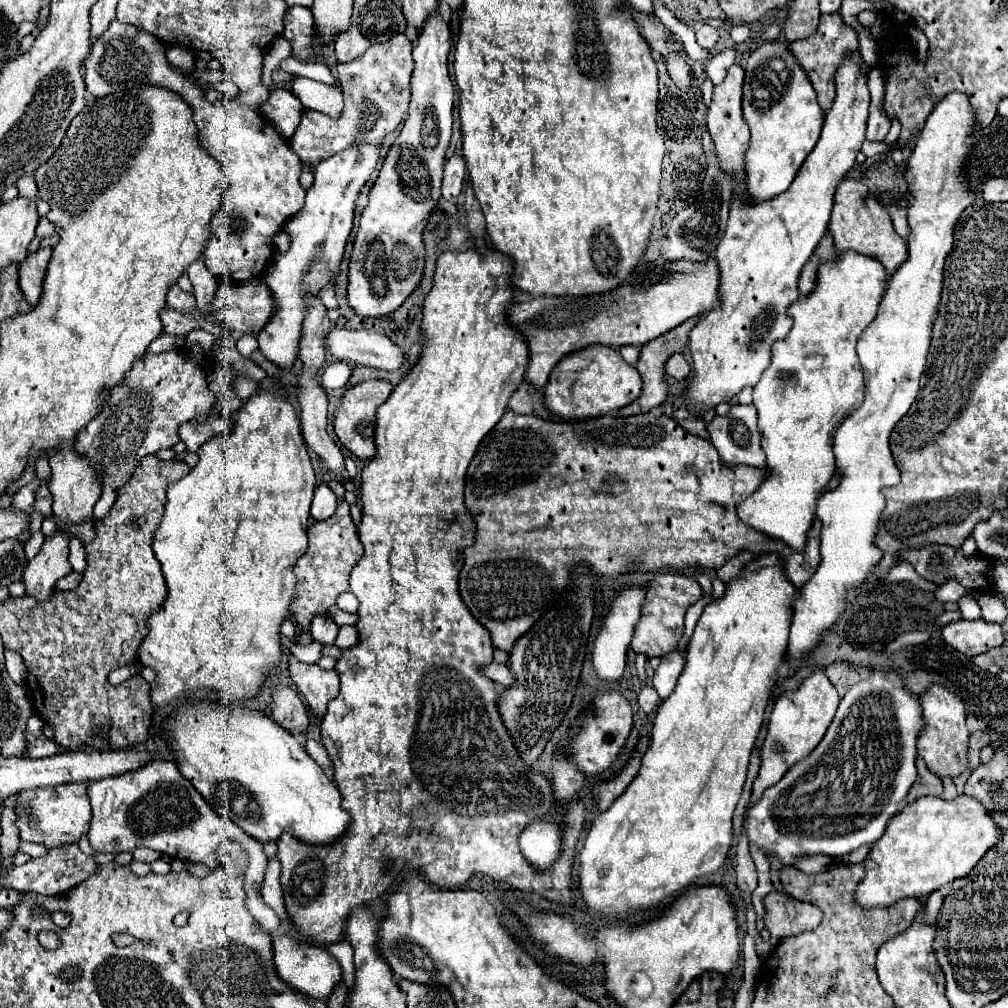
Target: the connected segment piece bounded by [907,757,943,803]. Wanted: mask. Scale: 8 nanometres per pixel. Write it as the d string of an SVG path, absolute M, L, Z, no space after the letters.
M917 757L917 769L919 769L919 777L907 795L907 803L913 803L915 799L919 799L923 795L941 795L941 791L943 791L943 783L937 777L933 777L933 773L927 769L927 765L921 757Z

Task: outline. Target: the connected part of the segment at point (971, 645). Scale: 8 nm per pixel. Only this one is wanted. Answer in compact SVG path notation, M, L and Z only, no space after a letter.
M961 619L957 623L947 623L943 627L943 641L957 649L959 653L975 657L993 647L999 647L1005 641L1005 637L1001 625L997 623L987 623L983 619L977 621Z

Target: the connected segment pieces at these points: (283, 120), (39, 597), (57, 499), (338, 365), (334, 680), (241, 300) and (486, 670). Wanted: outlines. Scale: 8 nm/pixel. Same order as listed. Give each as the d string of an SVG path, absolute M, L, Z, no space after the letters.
M273 89L269 101L263 105L265 119L287 139L297 129L301 113L303 105L289 89Z
M55 533L53 537L45 539L41 551L27 563L23 573L25 591L35 601L47 601L55 589L57 579L71 573L71 565L67 561L69 537L63 533Z
M71 447L61 449L55 455L49 457L51 465L51 479L49 479L49 491L53 495L53 521L57 523L57 529L63 531L65 535L73 537L71 525L75 523L85 523L93 517L93 507L101 495L97 477L89 461L81 455L77 455Z
M333 361L319 373L319 383L323 389L339 389L351 377L351 367L345 361Z
M289 653L289 675L299 693L307 699L313 715L321 719L327 711L327 703L339 693L339 673L335 669L325 671L319 665L301 663L293 653Z
M261 277L241 281L241 283L235 283L235 281L225 285L221 283L217 287L217 293L213 297L213 319L221 321L227 329L257 335L271 315L273 315L273 299L269 295L267 283Z
M489 663L489 665L483 665L483 669L481 669L481 673L485 675L485 677L489 677L491 681L495 681L497 685L503 685L503 687L509 687L509 685L513 685L513 675L509 673L509 669L505 667L505 665L499 665L499 663Z

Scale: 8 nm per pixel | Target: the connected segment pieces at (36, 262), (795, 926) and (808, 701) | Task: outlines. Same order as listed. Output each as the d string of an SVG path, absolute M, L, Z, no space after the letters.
M39 249L37 253L29 253L25 263L19 265L19 287L25 295L25 299L35 307L37 301L41 301L41 293L43 293L43 281L45 281L45 273L51 261L53 249Z
M771 891L763 897L765 905L765 929L771 935L771 943L777 945L787 937L795 937L821 923L821 911L815 905L797 901L789 895Z
M815 671L811 677L807 677L797 691L787 691L781 695L773 707L771 719L769 719L769 731L763 741L761 749L761 769L759 775L753 783L753 793L751 793L751 803L753 805L761 793L771 787L773 783L781 781L783 775L799 763L803 757L807 757L823 739L831 719L835 717L839 705L839 695L837 689L829 683L823 671Z

